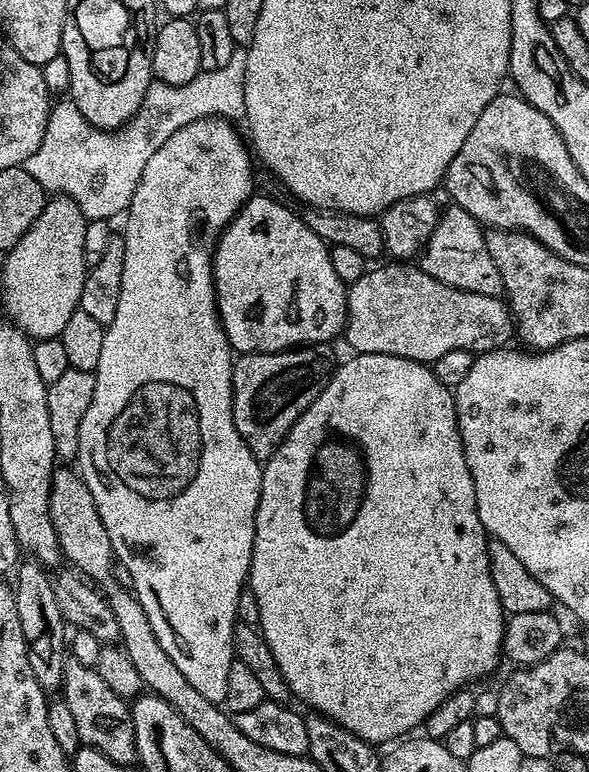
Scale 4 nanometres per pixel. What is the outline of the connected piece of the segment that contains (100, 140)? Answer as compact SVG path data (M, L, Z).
M236 47L234 54L230 54L230 62L222 66L222 70L201 71L190 82L182 86L170 86L166 82L153 79L151 86L146 90L146 96L142 98L142 106L121 128L105 130L95 128L73 104L71 99L57 99L51 110L48 112L48 121L45 126L45 133L42 134L42 144L34 154L23 164L28 171L30 178L38 178L45 193L68 196L82 210L84 219L111 221L112 216L127 213L130 202L134 198L134 190L142 178L142 170L146 170L146 162L154 155L154 150L174 134L174 130L182 130L195 120L201 120L207 116L219 116L225 120L240 122L244 120L246 110L246 94L244 93L244 75L246 74L247 51L243 47Z

